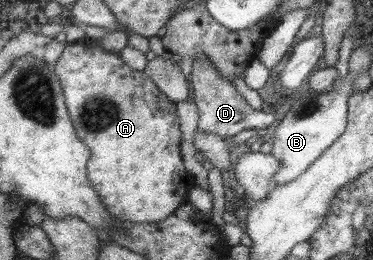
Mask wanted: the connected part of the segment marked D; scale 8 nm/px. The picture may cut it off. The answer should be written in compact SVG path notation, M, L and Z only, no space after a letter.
M203 55L193 59L188 81L191 86L190 100L196 105L197 111L199 111L197 130L201 132L212 133L229 139L243 131L243 129L265 129L267 125L271 125L273 122L273 114L263 112L262 110L253 110L235 90L233 84L225 81L217 73L213 63L209 63Z

